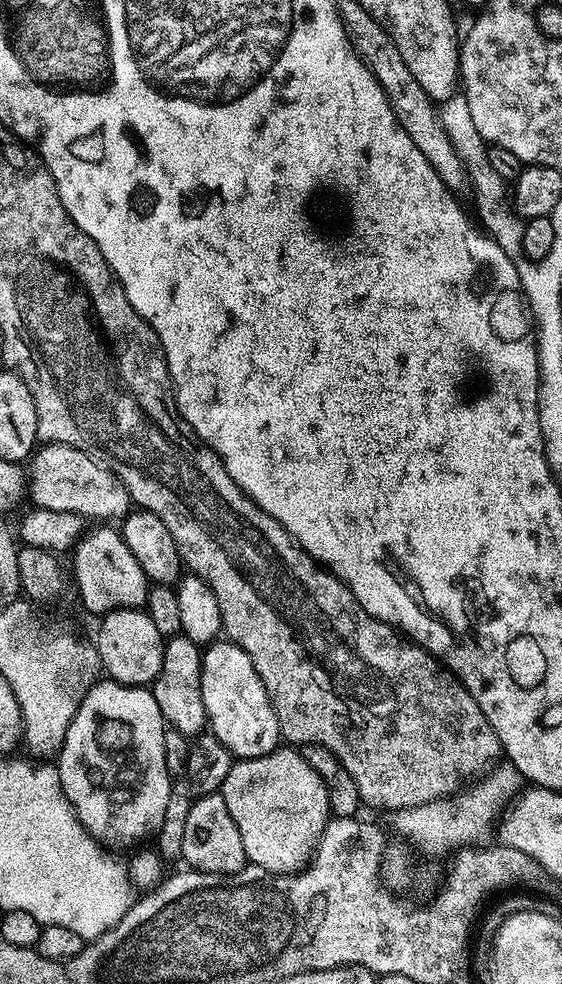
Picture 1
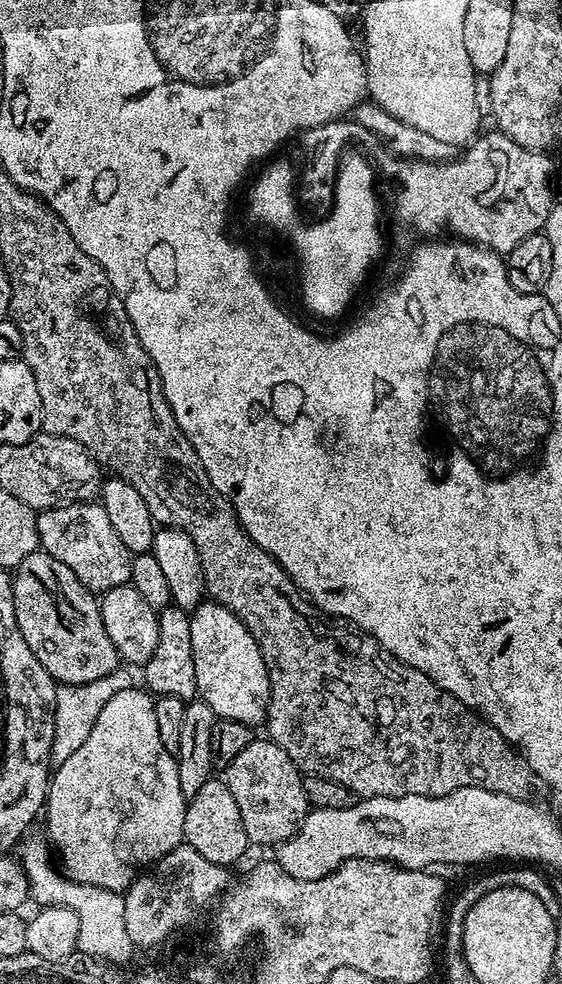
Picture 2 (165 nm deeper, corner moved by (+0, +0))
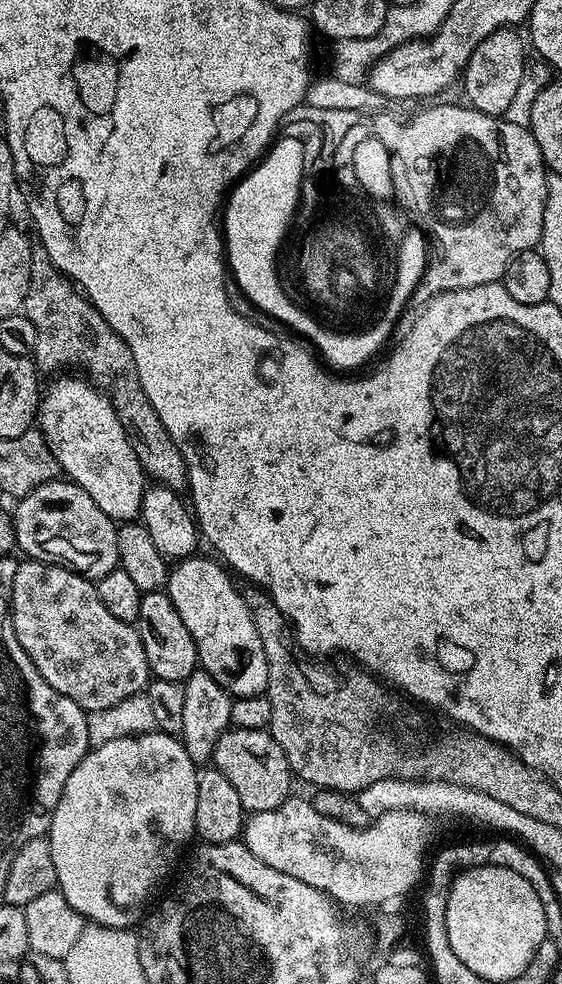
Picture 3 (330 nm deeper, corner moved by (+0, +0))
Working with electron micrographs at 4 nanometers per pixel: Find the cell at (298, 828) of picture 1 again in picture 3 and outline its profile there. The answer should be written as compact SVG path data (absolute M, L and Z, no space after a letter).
M229 727L218 738L211 763L222 774L226 774L230 786L234 786L238 799L242 801L245 813L274 810L282 806L282 802L293 791L294 777L282 754L282 746L278 746L272 733L263 728L246 730Z

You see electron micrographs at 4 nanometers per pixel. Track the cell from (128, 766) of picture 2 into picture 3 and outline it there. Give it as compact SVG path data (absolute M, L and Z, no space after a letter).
M150 731L140 732L136 736L123 736L114 738L114 742L97 744L84 757L78 766L66 778L66 786L62 790L62 798L58 798L58 806L52 815L52 825L48 827L46 839L50 846L50 854L54 858L54 870L56 871L56 888L66 898L70 904L84 917L85 921L101 924L107 928L126 928L131 929L133 926L141 923L145 915L146 907L144 903L148 900L152 888L156 888L172 872L172 867L176 864L176 859L180 856L180 851L184 848L184 843L188 839L193 839L196 831L196 811L198 810L198 766L193 763L192 759L184 749L184 741L174 737L167 736L164 732Z

